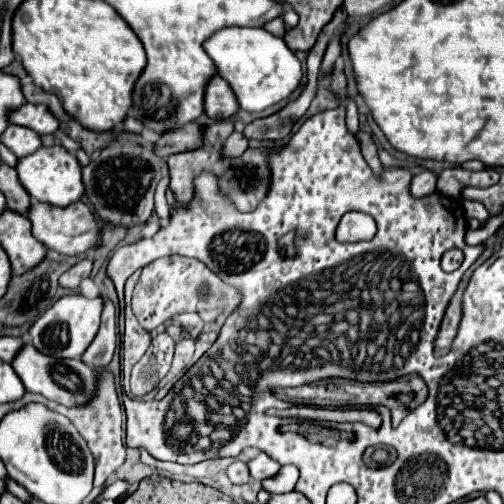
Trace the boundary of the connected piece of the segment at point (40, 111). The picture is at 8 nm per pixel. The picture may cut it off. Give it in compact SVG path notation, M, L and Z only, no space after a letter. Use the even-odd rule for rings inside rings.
M23 103L17 109L9 111L9 123L29 127L37 131L39 135L55 133L59 129L59 119L47 109L47 105L35 105L35 103Z

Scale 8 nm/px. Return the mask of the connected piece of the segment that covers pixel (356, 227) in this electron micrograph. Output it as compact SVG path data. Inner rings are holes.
M345 213L339 227L337 227L337 241L341 243L355 243L367 241L377 233L377 225L371 215L365 213Z

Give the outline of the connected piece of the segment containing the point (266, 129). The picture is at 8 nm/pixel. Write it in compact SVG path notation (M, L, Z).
M339 9L339 13L335 13L335 17L333 17L333 19L323 27L323 31L319 33L319 39L317 39L315 47L309 51L309 57L307 57L307 71L309 71L309 79L307 79L307 85L305 85L305 87L303 87L303 91L301 91L301 95L299 95L295 101L289 101L281 111L277 111L277 113L269 115L269 117L263 117L263 119L255 119L253 123L249 123L249 125L245 127L245 131L243 131L243 135L245 135L247 139L259 139L259 141L269 139L269 141L277 141L277 139L283 139L283 137L287 137L287 135L291 133L293 123L295 123L299 117L303 117L303 115L305 115L305 111L309 109L309 105L311 105L311 101L313 101L313 97L315 97L315 93L317 93L317 85L319 85L319 69L321 69L321 61L323 61L323 55L325 55L327 43L331 41L331 37L335 35L335 31L345 23L345 19L347 19L345 9Z

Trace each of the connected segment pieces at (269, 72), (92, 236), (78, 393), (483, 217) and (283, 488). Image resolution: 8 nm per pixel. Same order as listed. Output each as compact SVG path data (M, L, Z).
M261 27L219 29L203 43L203 49L211 57L217 75L231 85L239 107L245 111L263 111L273 103L287 99L299 87L303 77L301 63L287 49L285 41Z
M33 201L29 211L27 211L27 217L29 217L31 225L33 225L33 235L47 249L53 249L53 251L63 253L63 255L85 253L85 251L93 249L97 245L97 241L99 241L101 225L99 225L95 215L89 211L89 207L83 201L75 201L75 203L67 205L67 207L55 207L55 205L49 205L49 203Z
M25 343L15 359L11 361L11 367L23 381L25 389L31 393L41 393L47 399L59 401L67 407L71 405L83 405L83 401L91 399L91 393L95 391L95 369L85 365L81 359L55 359L49 355L39 353L31 343Z
M463 199L463 209L465 209L467 217L473 217L473 219L477 219L477 221L481 221L481 223L485 223L485 221L489 219L489 211L487 211L485 205L479 203L479 201Z
M283 465L275 477L269 477L263 481L263 489L271 495L289 493L295 489L297 479L299 479L299 471L295 469L295 465Z

